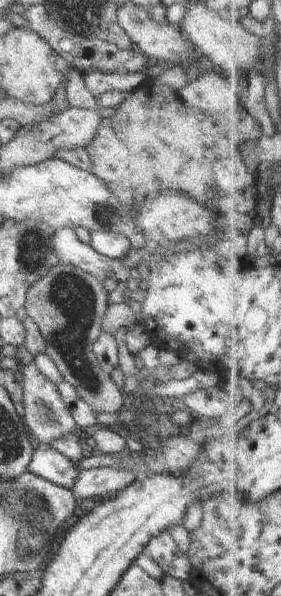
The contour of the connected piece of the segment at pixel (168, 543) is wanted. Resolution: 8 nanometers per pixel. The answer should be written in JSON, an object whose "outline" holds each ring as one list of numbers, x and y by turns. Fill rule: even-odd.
{"outline":[[168,531,158,535,143,548,143,553,162,569,163,574,170,574,180,580,191,578,191,564]]}

